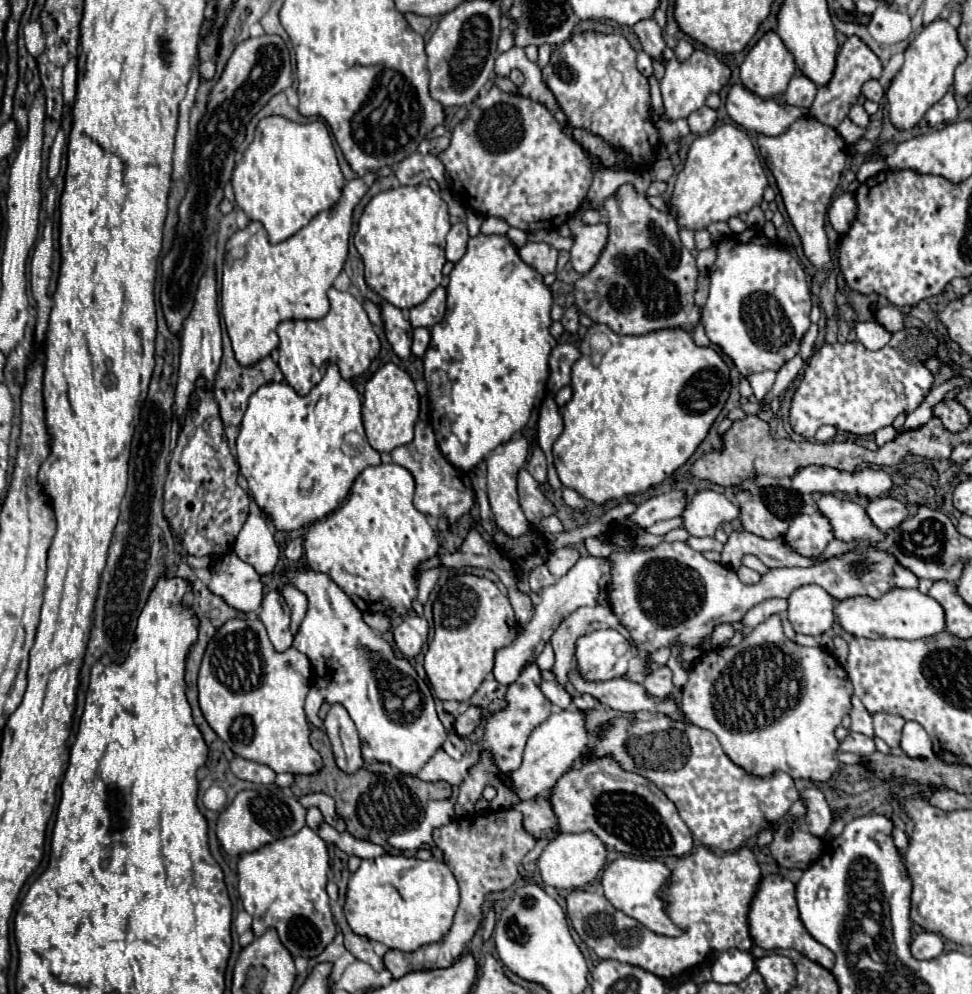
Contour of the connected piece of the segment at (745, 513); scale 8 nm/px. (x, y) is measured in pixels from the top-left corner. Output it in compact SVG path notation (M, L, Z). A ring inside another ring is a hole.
M739 491L737 493L737 503L741 507L741 525L743 529L765 537L765 539L779 539L785 535L789 529L787 521L775 517L763 503L753 501L749 493Z

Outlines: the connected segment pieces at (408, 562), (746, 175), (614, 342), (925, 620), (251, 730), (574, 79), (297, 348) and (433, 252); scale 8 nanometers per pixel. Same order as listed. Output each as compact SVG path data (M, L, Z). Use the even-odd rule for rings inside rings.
M397 463L367 467L355 479L345 503L329 517L313 523L305 535L307 563L313 567L313 571L327 573L357 605L359 611L371 613L375 609L375 613L383 613L389 619L403 617L409 611L423 613L423 605L417 601L417 567L419 563L437 555L439 541L435 531L427 523L427 517L415 509L411 501L413 489L415 481L411 473Z
M731 123L699 135L687 153L683 169L677 173L671 203L677 209L677 223L687 229L705 229L713 221L727 221L759 205L767 187L765 169L747 133Z
M593 323L579 341L579 349L583 355L571 373L573 397L563 409L563 433L553 445L557 475L565 487L573 487L597 505L643 493L677 471L705 439L729 397L729 365L713 347L695 345L693 333L681 327L657 329L645 335L617 335L609 327ZM593 333L605 333L611 339L609 351L599 361L591 357L589 337Z
M893 589L877 601L865 597L845 599L837 603L835 615L845 631L867 639L877 639L877 635L887 639L923 639L945 631L943 607L919 589Z
M259 617L231 619L209 641L199 669L199 705L213 731L243 759L271 767L275 773L319 773L323 769L321 755L309 743L309 721L303 711L305 695L313 683L313 667L295 647L277 653L265 635Z
M583 31L573 33L571 39L559 45L541 73L567 115L569 127L587 129L607 143L625 149L633 163L645 165L659 145L659 135L649 115L649 81L637 71L635 55L623 35Z
M329 289L331 309L323 319L317 321L283 321L277 327L279 343L279 369L285 375L285 381L299 393L307 395L313 387L313 379L317 381L323 375L323 369L331 363L337 363L343 379L359 377L367 371L371 361L377 357L381 345L379 337L373 331L373 325L363 309L363 305L345 291Z
M401 185L401 187L387 189L373 195L359 217L357 233L353 237L353 243L365 265L367 287L399 309L411 309L423 303L431 295L431 291L441 285L441 279L443 279L441 267L447 261L445 235L449 233L449 227L451 223L449 223L447 203L429 185L415 185L415 187Z

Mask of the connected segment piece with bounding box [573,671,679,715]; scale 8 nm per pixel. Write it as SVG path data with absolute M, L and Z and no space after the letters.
M573 671L573 687L579 693L589 693L599 699L603 705L611 709L619 709L623 713L657 713L657 715L673 715L679 711L679 703L673 697L657 699L651 697L643 685L633 683L625 677L611 679L605 683L585 683L577 671Z

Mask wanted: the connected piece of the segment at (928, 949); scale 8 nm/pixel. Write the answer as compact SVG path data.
M923 931L913 939L911 953L915 959L935 959L943 953L943 941L939 935Z

